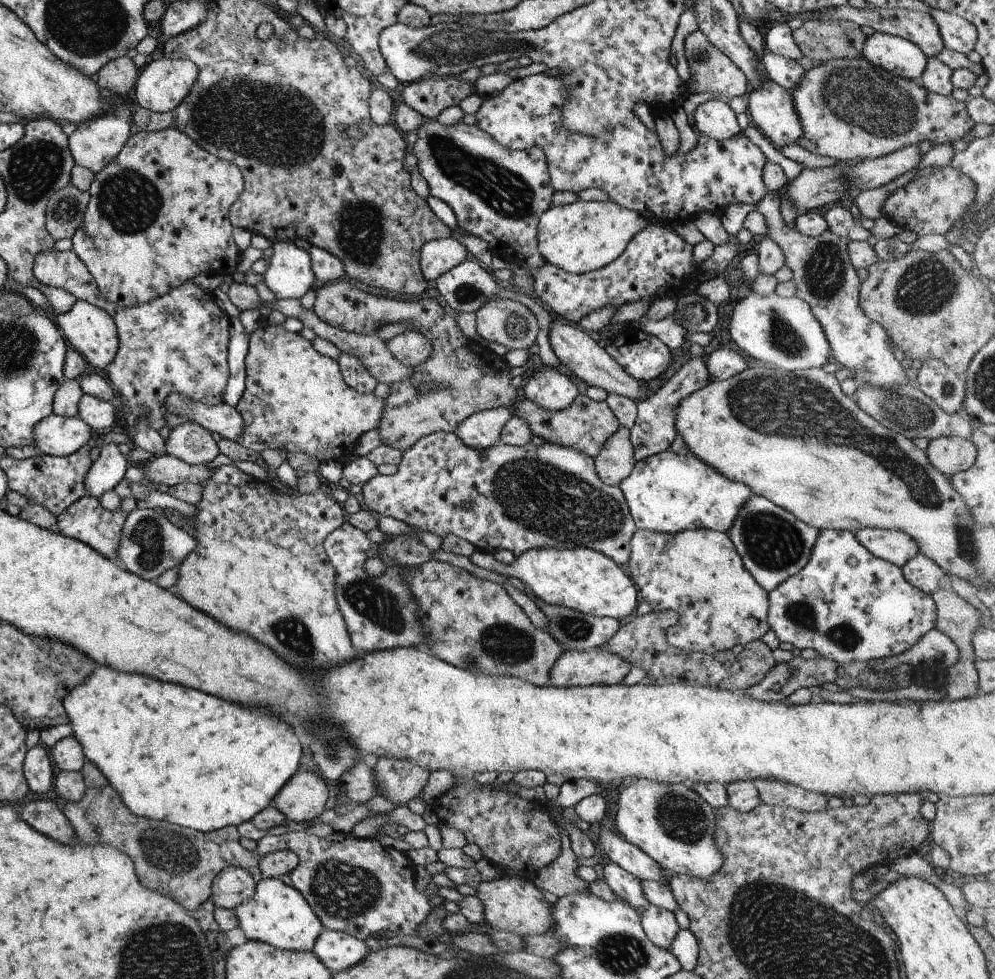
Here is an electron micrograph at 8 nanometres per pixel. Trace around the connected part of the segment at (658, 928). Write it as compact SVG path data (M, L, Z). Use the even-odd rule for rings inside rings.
M649 904L647 908L640 911L641 928L645 936L661 950L668 950L671 941L675 938L679 930L679 924L675 920L673 913L665 908L657 908Z

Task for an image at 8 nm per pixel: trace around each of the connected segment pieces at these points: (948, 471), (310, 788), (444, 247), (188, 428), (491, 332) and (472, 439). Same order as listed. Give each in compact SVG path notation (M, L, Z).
M939 437L928 442L925 456L937 472L949 477L967 470L976 460L976 450L970 439Z
M316 771L295 773L271 798L270 805L285 816L287 822L309 822L325 810L327 786Z
M450 236L442 239L433 239L420 248L419 268L423 280L431 284L437 276L445 274L458 263L469 258L465 247Z
M197 423L176 425L164 440L165 453L188 465L208 464L219 454L210 432Z
M510 295L488 300L475 312L477 336L486 342L501 344L507 350L529 348L536 342L538 322L535 315L524 305Z
M492 408L473 413L459 422L454 433L465 446L485 450L497 444L501 428L513 415L511 411L506 408Z

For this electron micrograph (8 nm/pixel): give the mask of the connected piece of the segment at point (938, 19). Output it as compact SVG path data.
M930 9L929 12L924 12L929 14L931 18L933 19L933 22L937 25L939 34L941 36L941 40L943 42L943 46L947 50L952 50L961 54L968 54L971 50L974 50L974 44L977 38L977 32L975 30L975 27L973 24L971 24L968 20L965 20L964 18L958 17L956 14L943 12L942 10L933 10Z

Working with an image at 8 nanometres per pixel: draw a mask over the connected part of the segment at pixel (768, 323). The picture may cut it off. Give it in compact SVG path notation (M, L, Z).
M750 289L743 298L737 298L727 328L731 340L741 352L779 370L821 369L831 361L829 342L819 322L809 305L797 295L757 294Z

